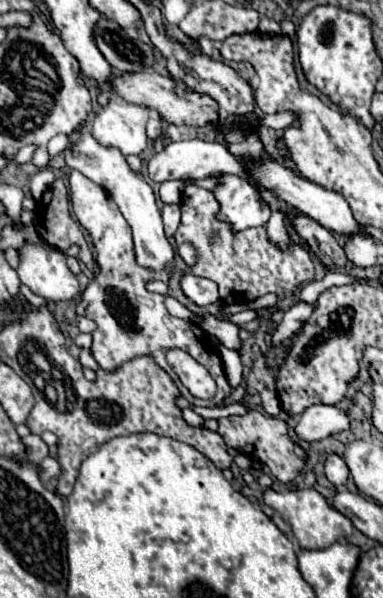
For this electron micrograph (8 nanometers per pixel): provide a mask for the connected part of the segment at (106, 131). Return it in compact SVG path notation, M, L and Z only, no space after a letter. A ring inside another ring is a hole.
M111 99L105 107L101 107L95 113L93 125L91 125L91 133L95 135L95 139L101 145L113 145L119 147L123 151L123 155L139 155L147 149L147 133L145 133L145 125L147 119L153 115L153 111L145 105L137 105L137 103L127 103L123 99Z

